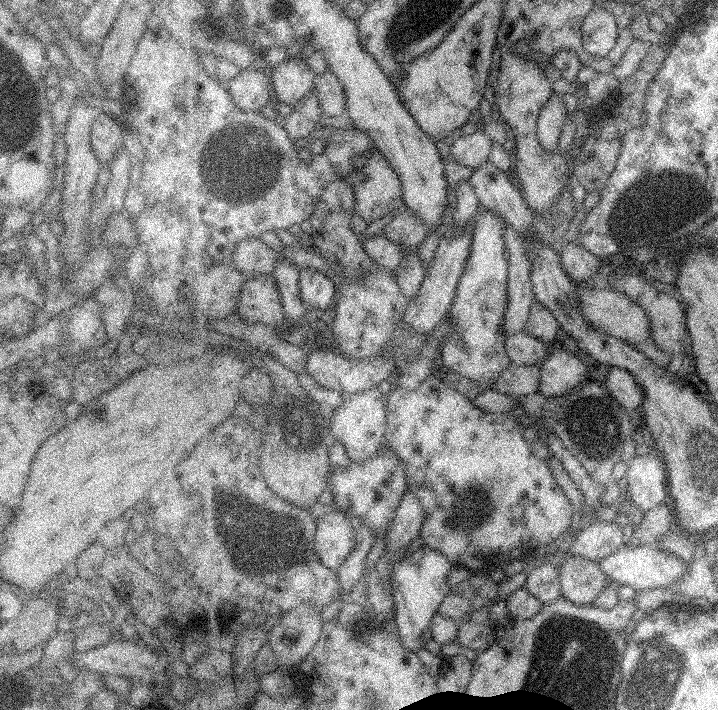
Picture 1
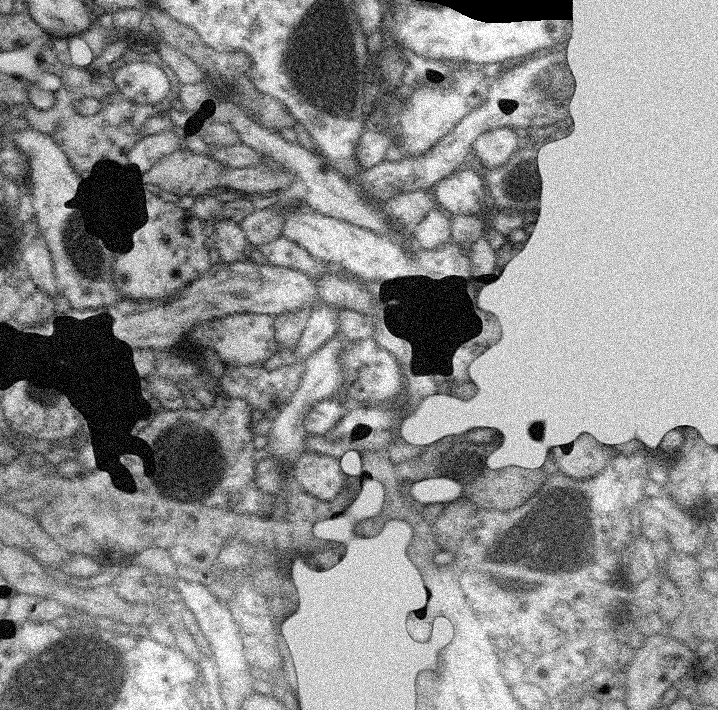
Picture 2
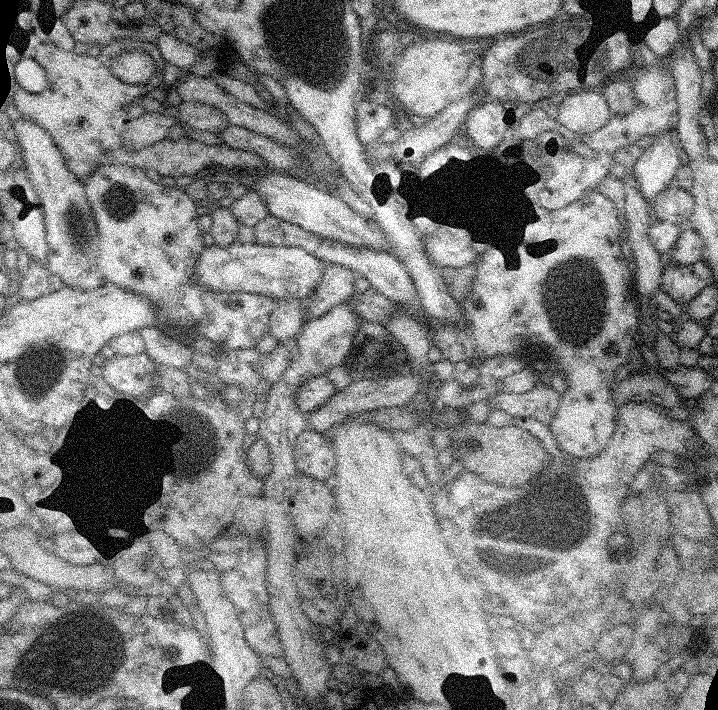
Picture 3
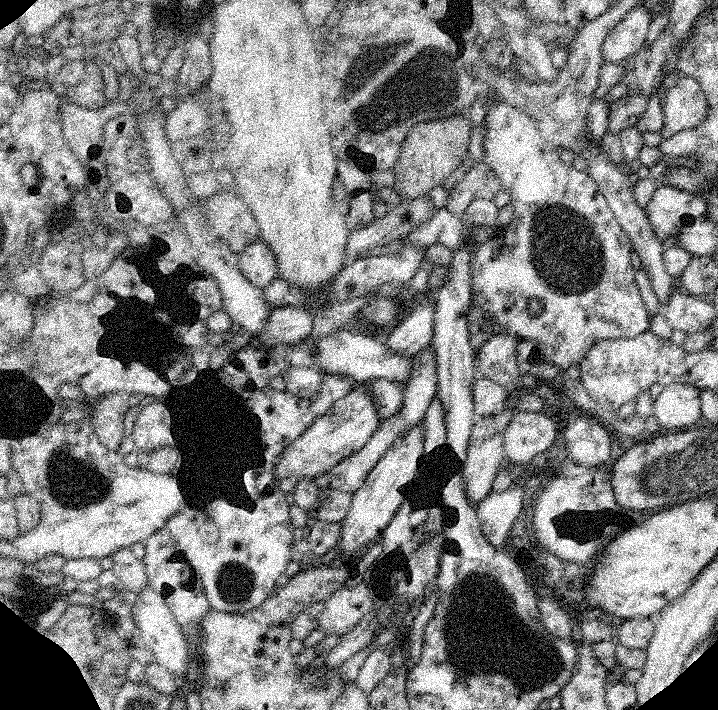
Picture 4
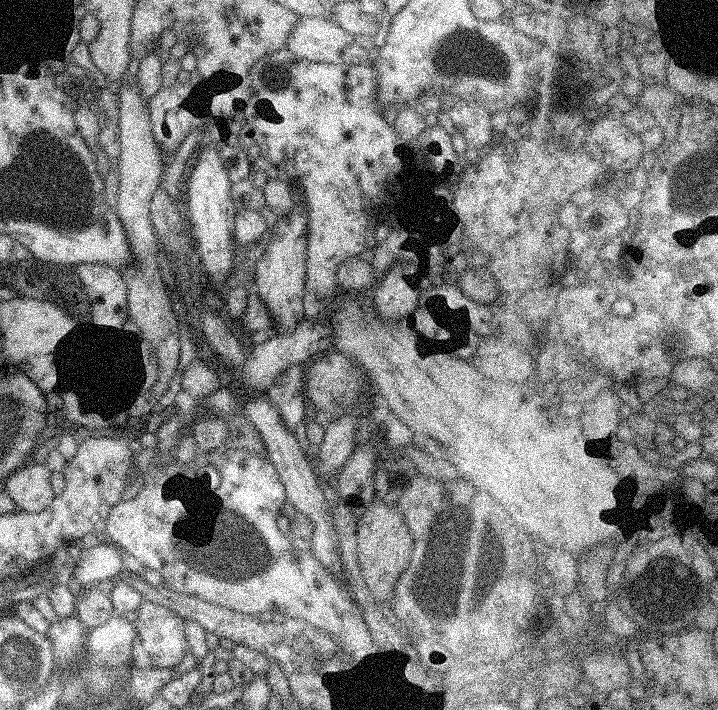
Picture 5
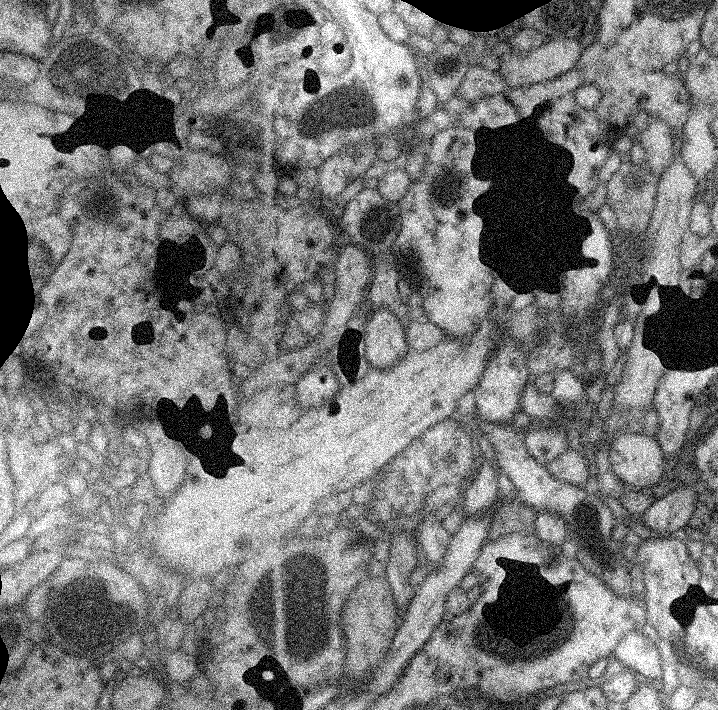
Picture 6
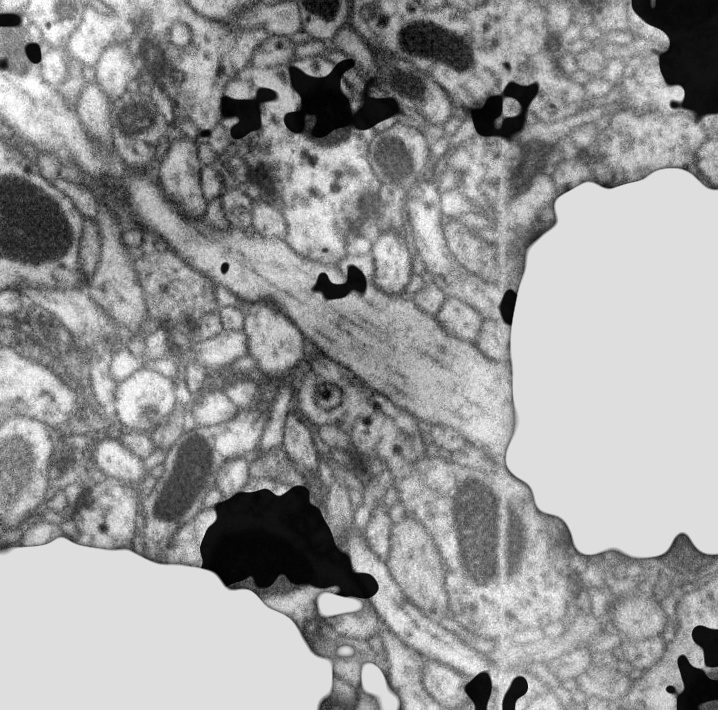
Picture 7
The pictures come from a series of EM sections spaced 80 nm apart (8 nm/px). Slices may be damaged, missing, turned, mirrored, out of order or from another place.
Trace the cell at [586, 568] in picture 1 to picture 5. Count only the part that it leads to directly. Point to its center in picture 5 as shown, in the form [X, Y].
[95, 607]

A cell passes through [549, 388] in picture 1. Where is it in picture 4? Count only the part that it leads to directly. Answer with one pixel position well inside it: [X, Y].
[530, 437]

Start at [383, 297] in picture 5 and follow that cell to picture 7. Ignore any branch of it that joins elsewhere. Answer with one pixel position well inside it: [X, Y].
[392, 262]

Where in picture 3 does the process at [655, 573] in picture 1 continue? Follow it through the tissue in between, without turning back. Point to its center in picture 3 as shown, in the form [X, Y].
[654, 170]

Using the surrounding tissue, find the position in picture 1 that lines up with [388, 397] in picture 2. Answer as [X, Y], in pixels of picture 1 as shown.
[348, 343]

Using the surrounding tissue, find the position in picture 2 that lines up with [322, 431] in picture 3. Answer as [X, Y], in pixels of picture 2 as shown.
[325, 453]

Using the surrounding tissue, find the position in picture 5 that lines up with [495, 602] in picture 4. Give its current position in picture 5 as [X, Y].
[57, 221]

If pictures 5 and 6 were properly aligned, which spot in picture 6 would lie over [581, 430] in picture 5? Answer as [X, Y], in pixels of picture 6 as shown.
[187, 466]

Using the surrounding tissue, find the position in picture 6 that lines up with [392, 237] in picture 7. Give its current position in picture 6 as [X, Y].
[380, 303]

